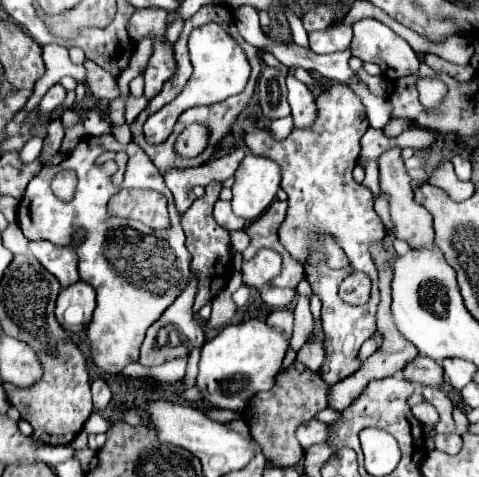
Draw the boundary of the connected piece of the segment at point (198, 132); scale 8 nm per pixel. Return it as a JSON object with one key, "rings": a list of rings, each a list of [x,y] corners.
{"rings":[[[190,124],[184,134],[178,138],[176,142],[176,148],[180,152],[188,152],[188,156],[196,156],[204,150],[206,146],[206,140],[208,140],[208,134],[206,134],[206,128],[200,126],[200,124]]]}

